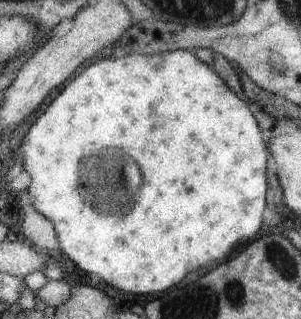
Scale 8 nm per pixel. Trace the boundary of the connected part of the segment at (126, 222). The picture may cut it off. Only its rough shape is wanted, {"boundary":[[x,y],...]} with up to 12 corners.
{"boundary":[[188,49],[23,140],[61,253],[148,296],[262,228],[260,124]]}

